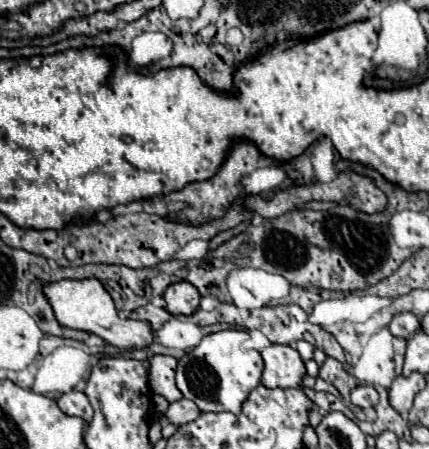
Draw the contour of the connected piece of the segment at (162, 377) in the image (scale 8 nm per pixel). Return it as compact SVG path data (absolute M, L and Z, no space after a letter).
M152 356L148 360L150 364L150 388L164 396L168 402L178 402L182 398L180 392L174 392L174 372L176 372L176 360L172 356Z

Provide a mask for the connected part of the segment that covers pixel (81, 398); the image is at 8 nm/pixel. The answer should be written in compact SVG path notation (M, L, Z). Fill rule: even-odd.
M72 390L72 392L62 394L58 398L58 406L68 416L78 416L78 418L84 418L86 422L92 420L92 406L90 406L90 402L88 402L84 392Z

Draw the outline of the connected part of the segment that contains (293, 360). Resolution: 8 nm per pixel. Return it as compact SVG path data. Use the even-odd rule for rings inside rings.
M270 344L268 348L262 350L262 358L264 358L262 384L266 388L292 388L302 384L306 366L298 350L294 350L292 346Z

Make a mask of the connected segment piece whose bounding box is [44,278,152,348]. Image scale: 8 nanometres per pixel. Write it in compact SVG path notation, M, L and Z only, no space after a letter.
M84 278L84 280L60 280L44 286L44 296L48 298L56 320L72 330L84 330L90 334L100 336L104 342L118 346L118 348L144 348L152 342L152 332L146 322L136 320L122 320L114 306L112 296L102 286L98 278Z

